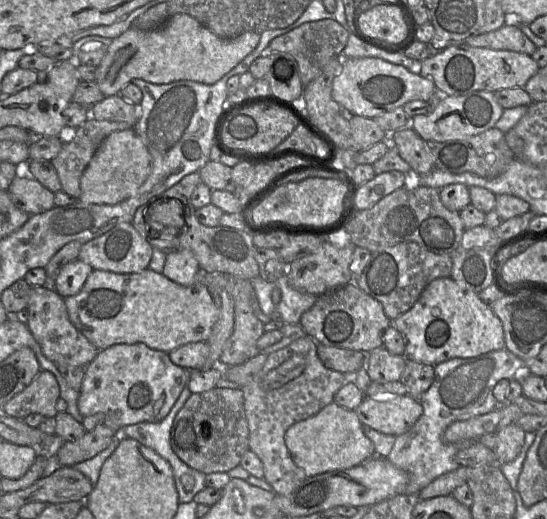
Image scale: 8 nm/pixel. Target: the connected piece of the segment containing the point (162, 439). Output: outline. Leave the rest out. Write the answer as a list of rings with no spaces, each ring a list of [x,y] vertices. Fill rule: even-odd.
[[[187,386],[181,392],[179,398],[173,405],[168,415],[160,422],[140,422],[130,424],[122,428],[121,434],[139,441],[141,444],[153,449],[171,465],[175,486],[178,492],[179,503],[189,503],[193,501],[194,496],[206,487],[206,475],[195,470],[184,463],[173,451],[170,443],[170,431],[175,416],[184,406],[192,392]],[[183,474],[191,475],[195,484],[191,491],[186,491],[181,483]]]

